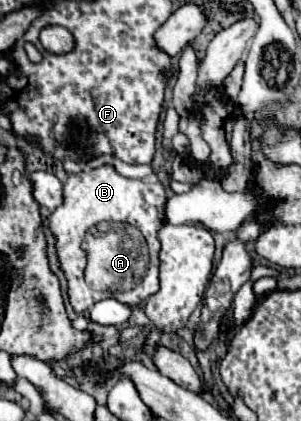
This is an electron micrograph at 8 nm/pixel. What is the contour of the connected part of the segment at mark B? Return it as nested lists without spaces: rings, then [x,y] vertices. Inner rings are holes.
[[[104,164],[100,168],[94,168],[90,172],[80,172],[68,176],[68,182],[64,184],[64,204],[52,212],[50,218],[50,230],[56,236],[56,246],[58,246],[58,258],[62,264],[62,270],[66,272],[68,278],[68,296],[70,304],[74,310],[80,314],[94,306],[98,300],[104,298],[118,298],[130,306],[140,304],[142,300],[148,300],[152,294],[158,292],[158,254],[160,254],[160,240],[158,240],[158,230],[164,226],[166,216],[166,186],[162,182],[144,182],[144,180],[132,180],[124,178],[116,172],[114,166]],[[98,222],[126,222],[142,232],[146,238],[148,250],[150,250],[150,266],[146,276],[142,278],[140,284],[136,284],[128,292],[98,292],[92,290],[86,280],[84,280],[84,270],[88,262],[88,254],[82,248],[84,234],[88,228],[96,226]]]

